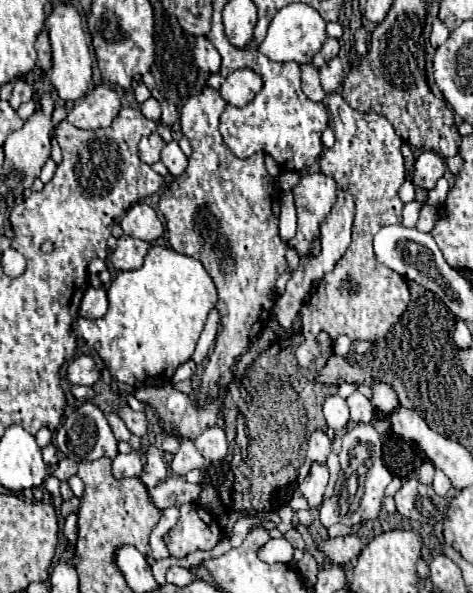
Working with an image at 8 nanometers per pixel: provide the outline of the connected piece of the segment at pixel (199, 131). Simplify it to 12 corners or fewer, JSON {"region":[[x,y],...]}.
{"region":[[187,100],[193,154],[159,200],[219,292],[197,404],[271,314],[287,272],[263,152],[223,144],[225,100]]}

